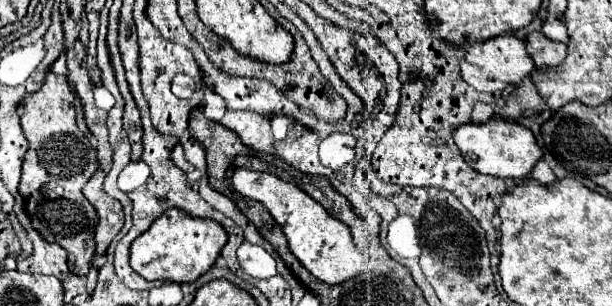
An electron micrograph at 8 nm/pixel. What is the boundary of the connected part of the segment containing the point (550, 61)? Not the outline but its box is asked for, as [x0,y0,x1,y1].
[526,33,566,67]

